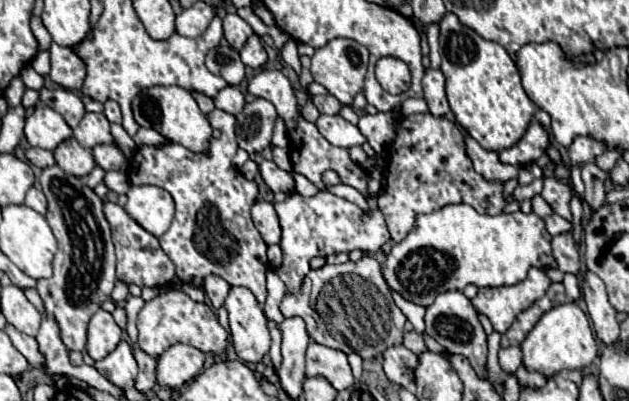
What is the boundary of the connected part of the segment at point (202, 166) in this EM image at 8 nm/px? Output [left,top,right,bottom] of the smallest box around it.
[127,110,267,303]

